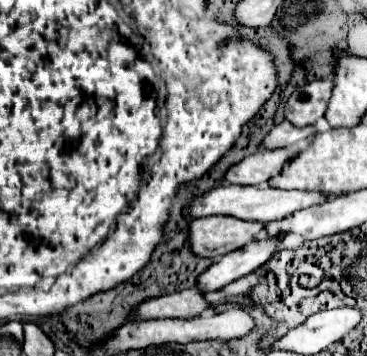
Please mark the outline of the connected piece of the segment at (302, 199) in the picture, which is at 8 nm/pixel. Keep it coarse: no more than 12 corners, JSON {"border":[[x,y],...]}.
{"border":[[224,185],[192,203],[192,217],[262,223],[330,201],[328,193]]}

